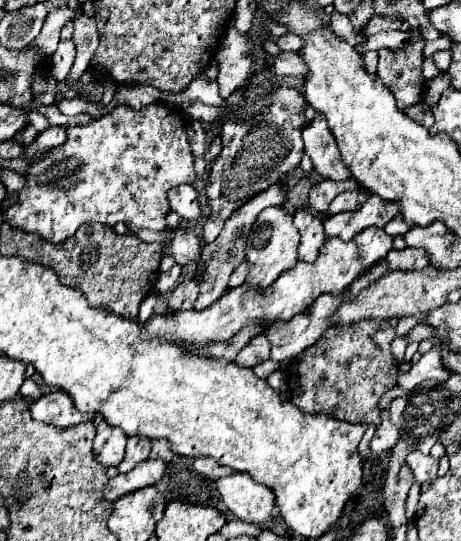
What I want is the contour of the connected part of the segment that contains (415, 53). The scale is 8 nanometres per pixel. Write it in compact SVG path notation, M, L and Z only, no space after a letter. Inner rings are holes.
M419 40L401 50L389 48L379 50L377 76L381 76L381 80L389 86L401 110L411 106L411 102L421 100L423 96L425 90L425 80L421 76L423 46L425 42Z

